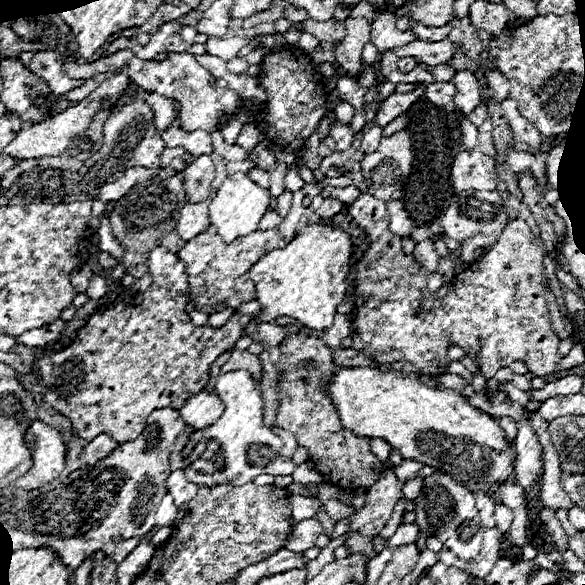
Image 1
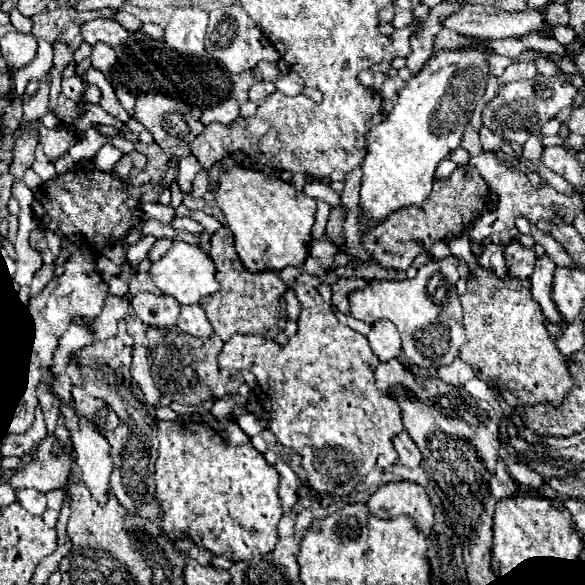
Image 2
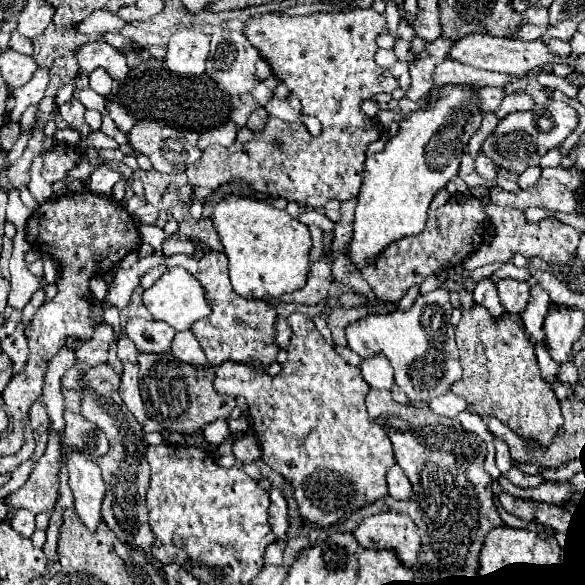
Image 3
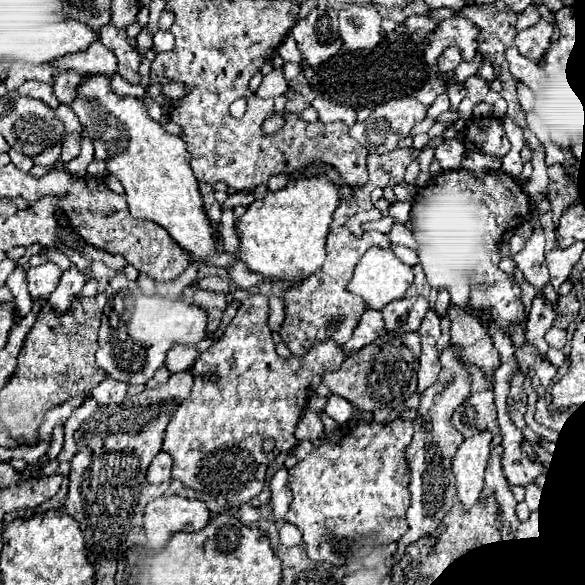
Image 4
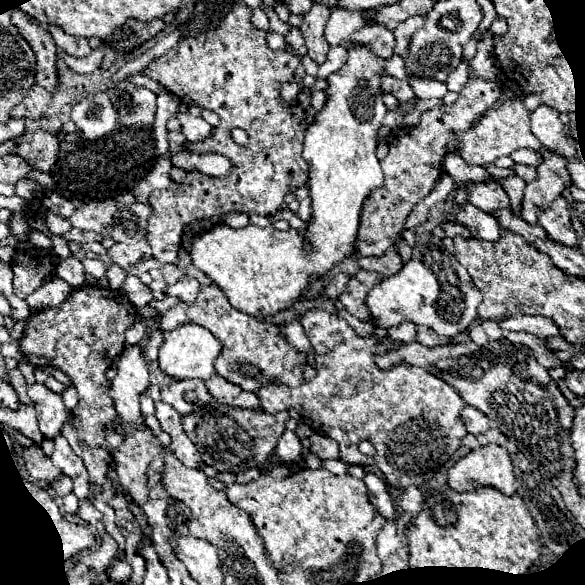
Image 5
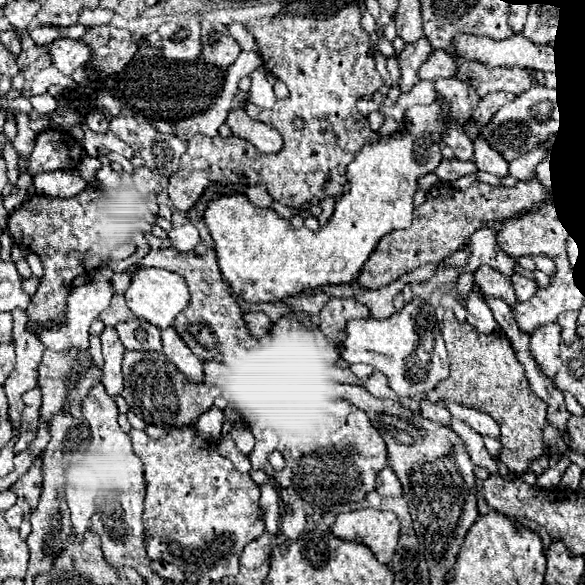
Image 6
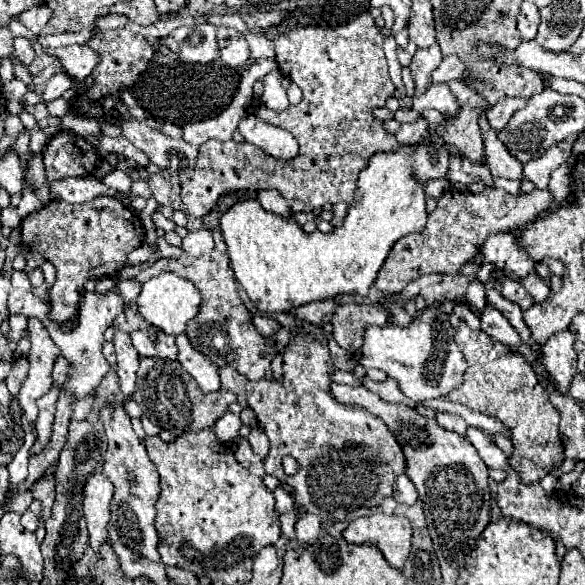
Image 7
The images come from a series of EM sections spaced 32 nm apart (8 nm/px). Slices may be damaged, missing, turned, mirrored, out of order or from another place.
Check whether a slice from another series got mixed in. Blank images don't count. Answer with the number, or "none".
none

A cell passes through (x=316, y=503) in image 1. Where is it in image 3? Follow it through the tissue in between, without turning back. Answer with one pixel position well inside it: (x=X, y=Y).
(x=485, y=295)

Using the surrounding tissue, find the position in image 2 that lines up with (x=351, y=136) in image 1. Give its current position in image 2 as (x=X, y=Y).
(x=133, y=151)

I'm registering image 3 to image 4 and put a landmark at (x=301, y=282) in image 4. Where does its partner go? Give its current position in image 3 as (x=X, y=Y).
(x=254, y=303)

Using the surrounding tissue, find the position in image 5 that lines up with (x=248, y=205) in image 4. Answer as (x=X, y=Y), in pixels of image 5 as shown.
(x=274, y=225)

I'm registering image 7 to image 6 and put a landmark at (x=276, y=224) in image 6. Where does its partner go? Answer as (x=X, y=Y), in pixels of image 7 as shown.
(x=290, y=229)

